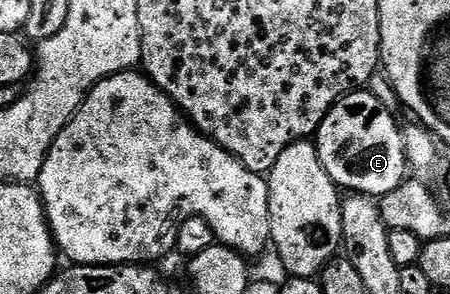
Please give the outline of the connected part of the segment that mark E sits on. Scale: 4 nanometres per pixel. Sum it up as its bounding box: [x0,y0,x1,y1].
[318,89,408,197]

